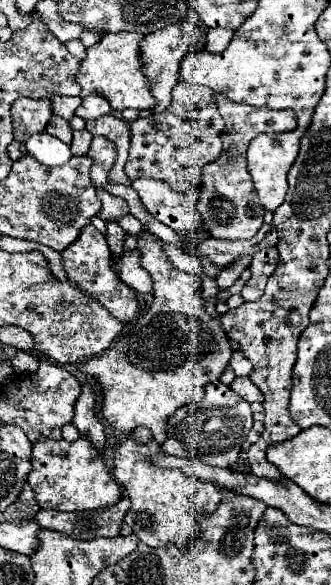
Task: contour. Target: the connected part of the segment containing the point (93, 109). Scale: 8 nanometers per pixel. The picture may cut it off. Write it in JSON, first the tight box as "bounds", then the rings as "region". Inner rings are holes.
{"bounds":[76,94,112,120],"region":[[[88,94],[82,98],[82,104],[78,106],[76,116],[84,118],[84,120],[94,120],[94,118],[110,114],[110,112],[112,112],[112,106],[102,94]]]}

